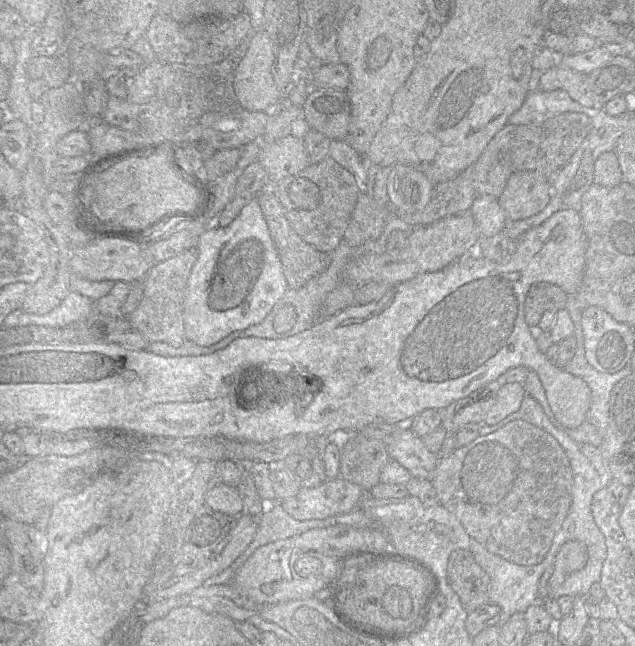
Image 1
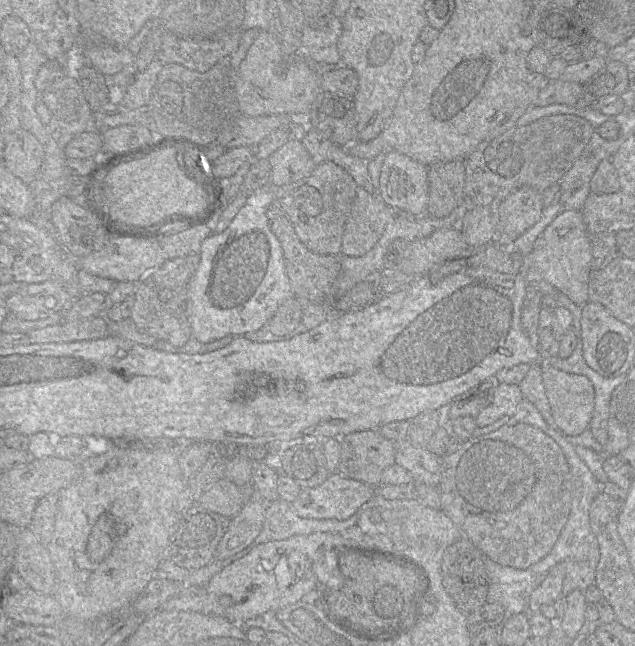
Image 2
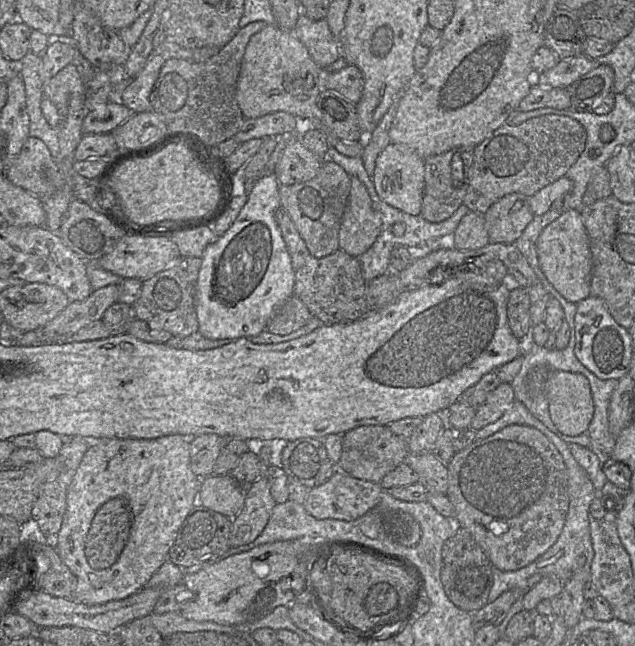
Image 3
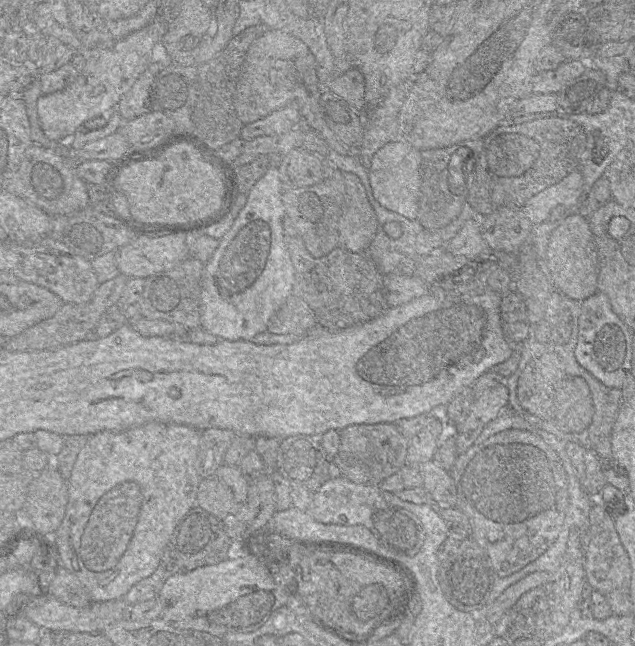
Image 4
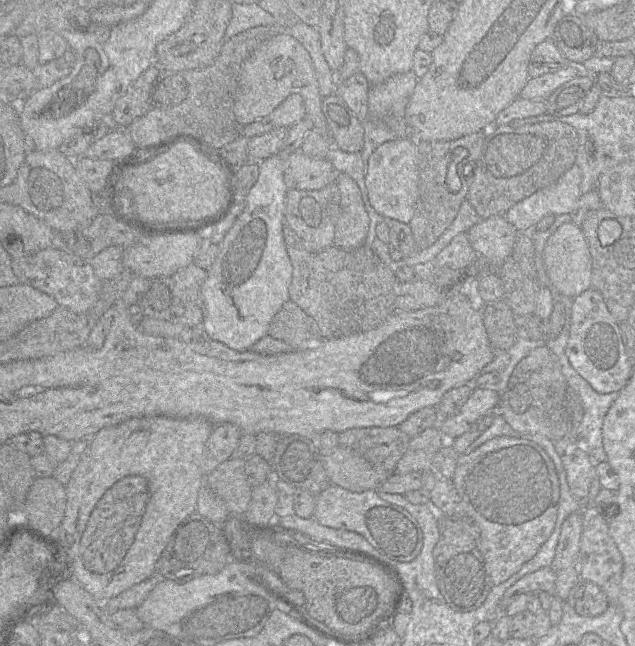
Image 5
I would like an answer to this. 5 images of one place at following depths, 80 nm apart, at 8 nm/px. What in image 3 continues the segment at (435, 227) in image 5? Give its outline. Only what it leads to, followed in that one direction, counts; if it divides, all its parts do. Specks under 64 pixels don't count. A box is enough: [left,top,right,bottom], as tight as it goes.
[420,146,474,223]

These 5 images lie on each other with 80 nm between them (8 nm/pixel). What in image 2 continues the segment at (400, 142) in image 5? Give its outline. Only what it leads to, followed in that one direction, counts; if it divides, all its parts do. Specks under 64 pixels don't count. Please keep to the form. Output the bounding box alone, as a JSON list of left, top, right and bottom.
[378,151,428,215]

